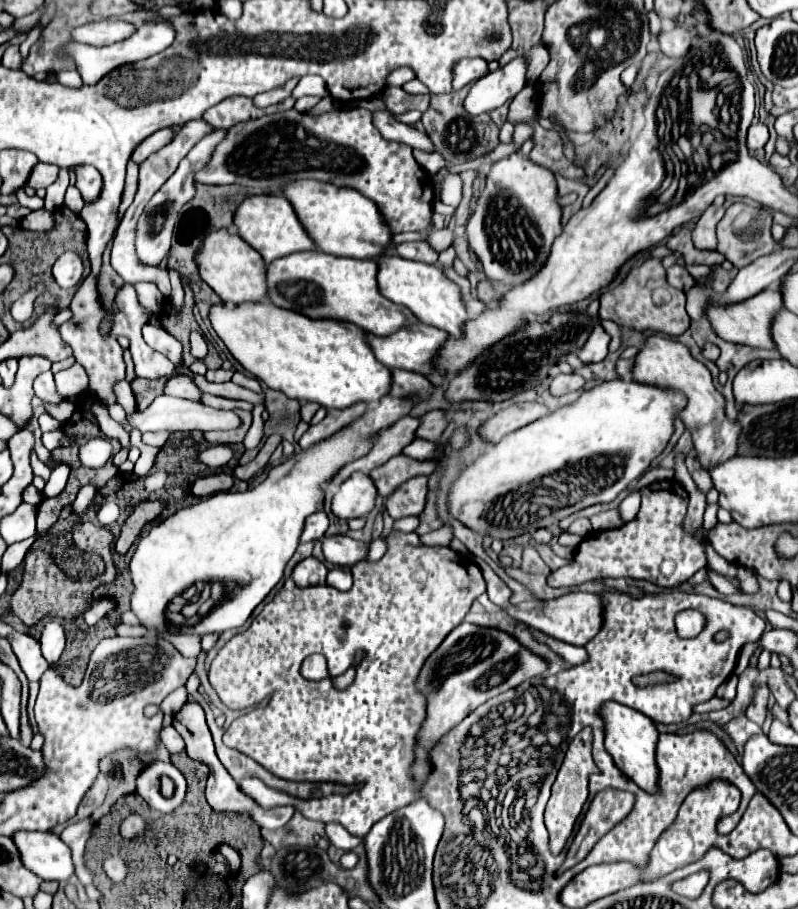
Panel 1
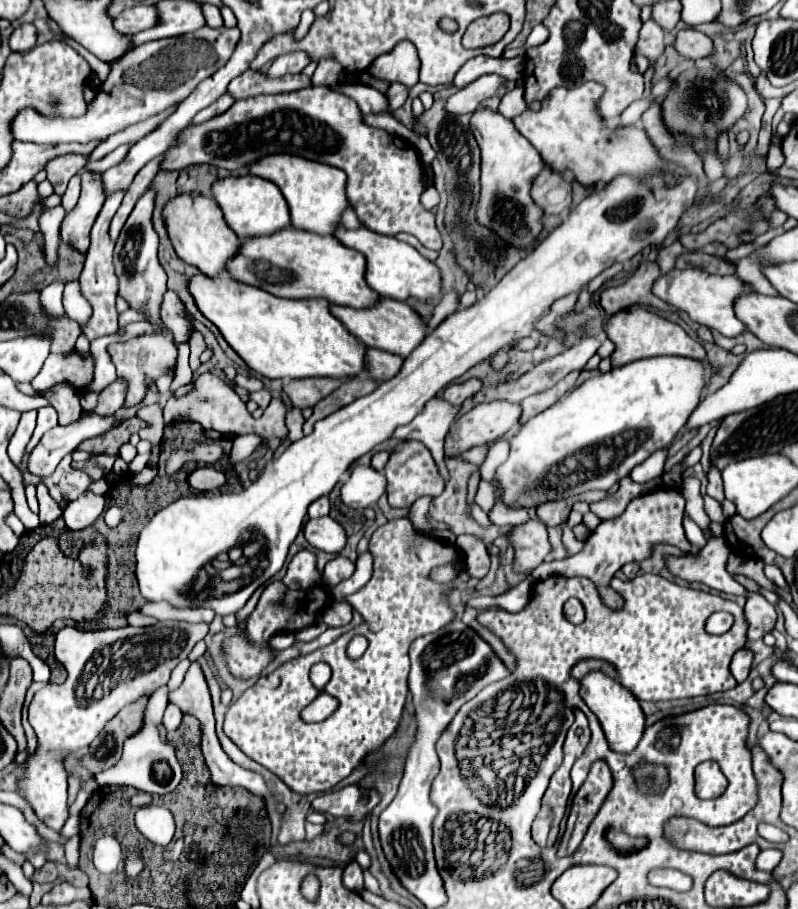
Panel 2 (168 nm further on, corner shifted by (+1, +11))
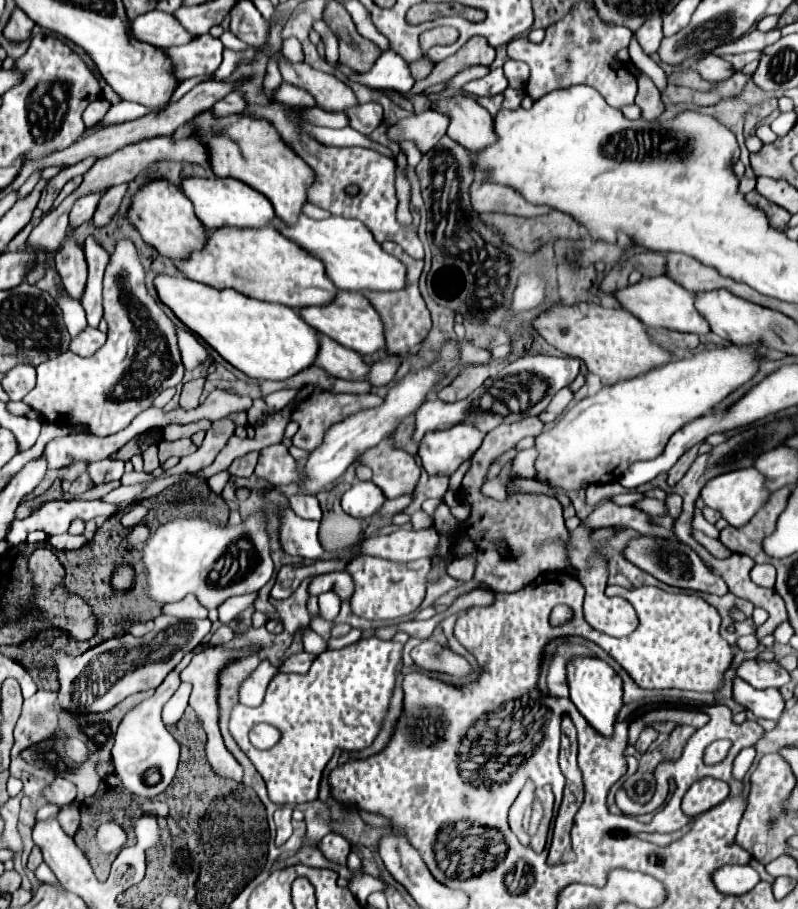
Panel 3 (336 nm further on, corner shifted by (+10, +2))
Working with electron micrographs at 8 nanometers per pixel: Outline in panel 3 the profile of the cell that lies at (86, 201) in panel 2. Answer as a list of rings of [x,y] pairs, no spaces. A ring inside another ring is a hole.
[[[73,237],[67,239],[61,245],[61,249],[57,249],[55,261],[57,261],[57,271],[61,275],[63,287],[73,299],[79,299],[87,279],[87,263],[85,263],[81,245]]]

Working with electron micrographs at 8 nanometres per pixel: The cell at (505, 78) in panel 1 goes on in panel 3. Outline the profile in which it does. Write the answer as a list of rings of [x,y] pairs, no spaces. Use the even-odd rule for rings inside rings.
[[[425,111],[425,113],[413,113],[403,121],[397,121],[389,129],[389,137],[397,143],[403,139],[411,139],[417,143],[421,153],[429,151],[429,147],[435,147],[437,141],[445,135],[449,127],[449,115],[439,111]]]

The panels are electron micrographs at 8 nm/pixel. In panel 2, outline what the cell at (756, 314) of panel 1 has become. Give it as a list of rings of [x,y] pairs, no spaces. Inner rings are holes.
[[[672,268],[670,272],[662,274],[652,286],[654,296],[674,306],[676,310],[686,312],[694,322],[708,326],[710,330],[718,330],[724,336],[738,336],[746,330],[746,326],[734,316],[734,300],[744,292],[750,292],[750,288],[736,276],[708,274],[698,268],[686,268],[686,270]]]

